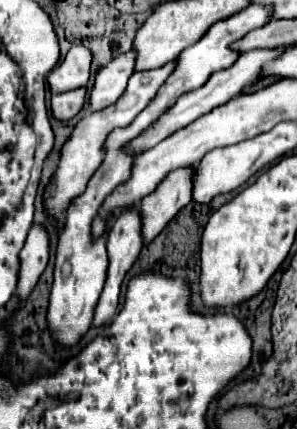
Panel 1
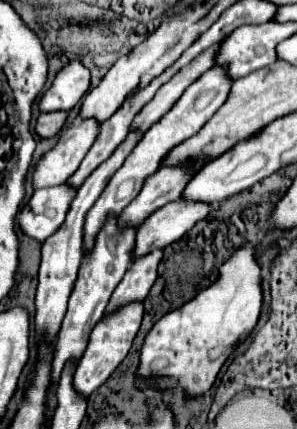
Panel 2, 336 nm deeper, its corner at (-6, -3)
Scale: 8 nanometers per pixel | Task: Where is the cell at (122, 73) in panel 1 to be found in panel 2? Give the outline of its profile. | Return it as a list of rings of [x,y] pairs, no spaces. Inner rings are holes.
[[[84,119],[82,123],[74,123],[66,131],[60,131],[58,143],[34,165],[32,187],[44,189],[66,183],[78,169],[84,153],[88,153],[96,141],[96,133],[98,123],[94,119]]]

